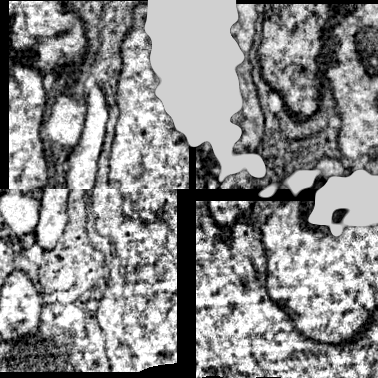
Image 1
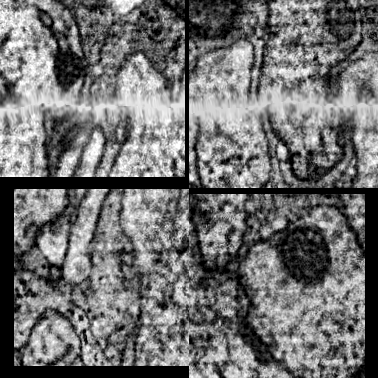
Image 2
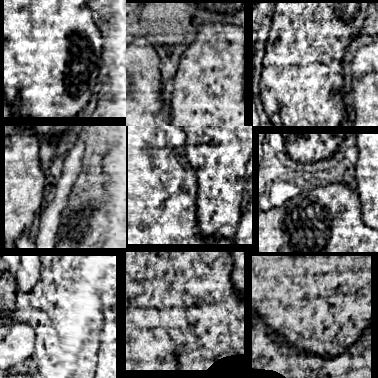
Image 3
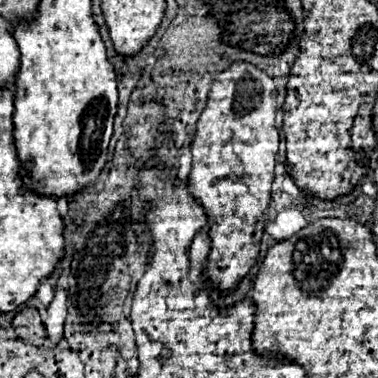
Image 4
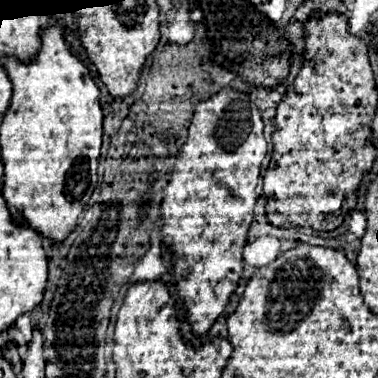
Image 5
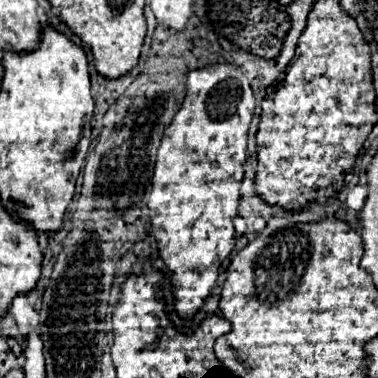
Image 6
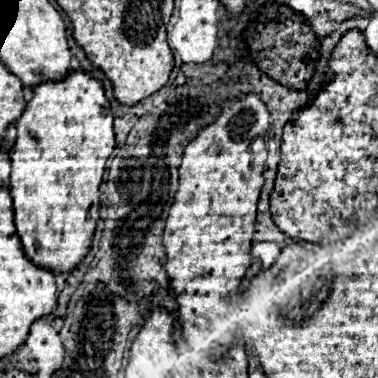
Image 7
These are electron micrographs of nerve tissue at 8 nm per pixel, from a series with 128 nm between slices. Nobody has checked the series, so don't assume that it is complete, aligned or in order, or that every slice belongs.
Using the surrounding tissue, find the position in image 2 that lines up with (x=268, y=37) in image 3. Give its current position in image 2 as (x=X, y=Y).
(x=266, y=72)

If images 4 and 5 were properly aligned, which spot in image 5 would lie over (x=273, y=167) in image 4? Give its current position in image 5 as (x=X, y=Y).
(x=256, y=186)

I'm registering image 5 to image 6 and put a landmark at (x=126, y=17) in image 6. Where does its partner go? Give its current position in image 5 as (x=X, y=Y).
(x=137, y=55)

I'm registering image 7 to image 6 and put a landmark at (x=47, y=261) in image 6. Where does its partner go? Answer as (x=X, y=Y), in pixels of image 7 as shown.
(x=64, y=273)

